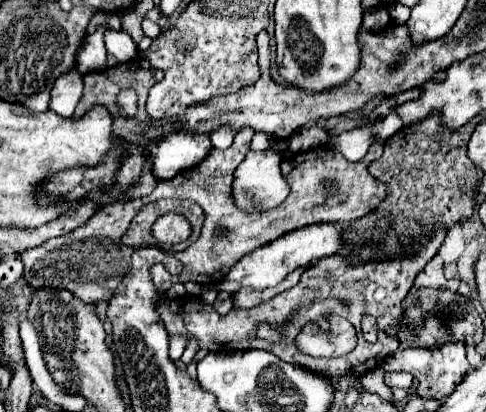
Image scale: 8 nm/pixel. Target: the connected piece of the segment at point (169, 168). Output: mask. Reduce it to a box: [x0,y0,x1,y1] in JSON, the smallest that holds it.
[150,132,212,180]

